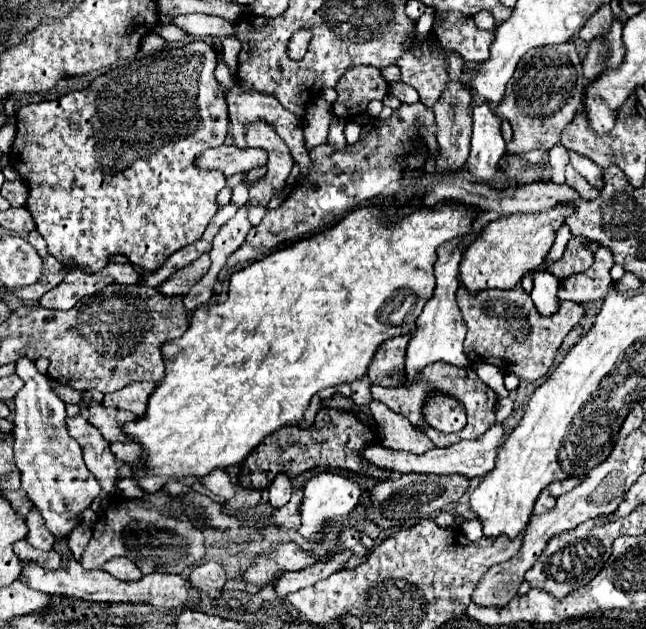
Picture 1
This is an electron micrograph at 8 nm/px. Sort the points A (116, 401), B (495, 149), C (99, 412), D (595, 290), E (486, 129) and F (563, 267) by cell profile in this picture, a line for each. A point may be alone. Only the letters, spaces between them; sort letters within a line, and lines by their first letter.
A
B E
C
D
F

